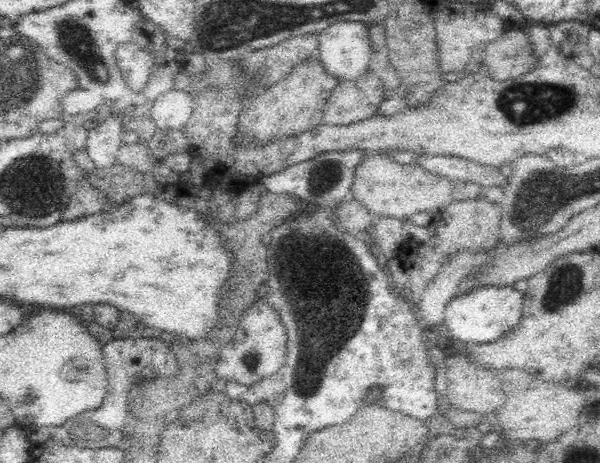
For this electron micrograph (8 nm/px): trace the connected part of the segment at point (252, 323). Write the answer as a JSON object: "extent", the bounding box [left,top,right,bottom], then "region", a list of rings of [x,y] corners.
{"extent":[215,298,287,385],"region":[[[263,298],[253,302],[240,318],[237,334],[227,346],[222,346],[215,364],[217,377],[225,382],[237,381],[243,385],[254,385],[254,382],[272,374],[285,364],[287,350],[287,331],[283,321],[279,320],[279,313],[273,310]]]}

